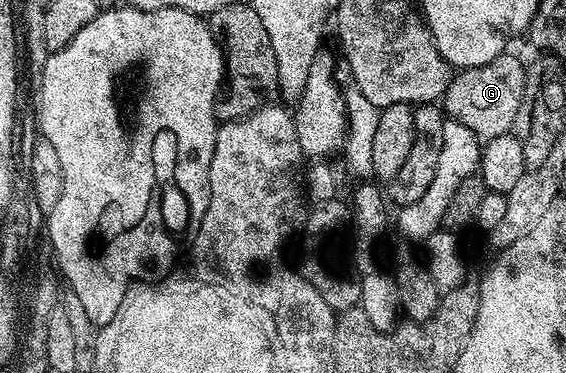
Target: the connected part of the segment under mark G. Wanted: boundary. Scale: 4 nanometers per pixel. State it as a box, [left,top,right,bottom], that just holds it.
[443,54,526,141]

